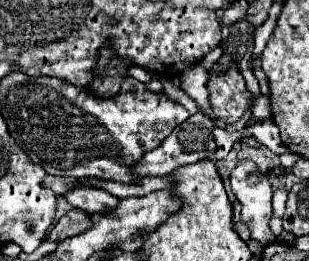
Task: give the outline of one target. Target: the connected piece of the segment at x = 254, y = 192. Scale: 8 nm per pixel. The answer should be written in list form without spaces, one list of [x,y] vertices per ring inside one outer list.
[[[243,159],[231,171],[231,189],[241,203],[241,219],[251,229],[251,239],[257,239],[263,245],[275,241],[269,229],[271,217],[271,197],[273,189],[269,183],[269,175],[263,173],[255,161]]]

